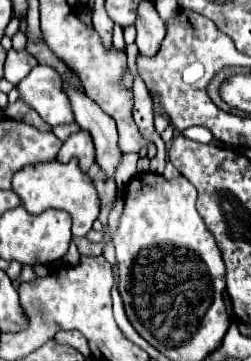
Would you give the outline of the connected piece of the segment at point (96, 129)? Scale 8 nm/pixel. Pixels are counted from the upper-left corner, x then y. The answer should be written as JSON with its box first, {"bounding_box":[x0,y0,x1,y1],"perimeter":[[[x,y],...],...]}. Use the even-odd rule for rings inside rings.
{"bounding_box":[62,74,122,178],"perimeter":[[[62,74],[62,88],[70,100],[76,124],[80,128],[86,128],[92,134],[94,146],[96,146],[96,164],[104,170],[106,178],[114,178],[116,168],[122,162],[122,150],[118,148],[118,132],[116,122],[78,86],[70,84]]]}

